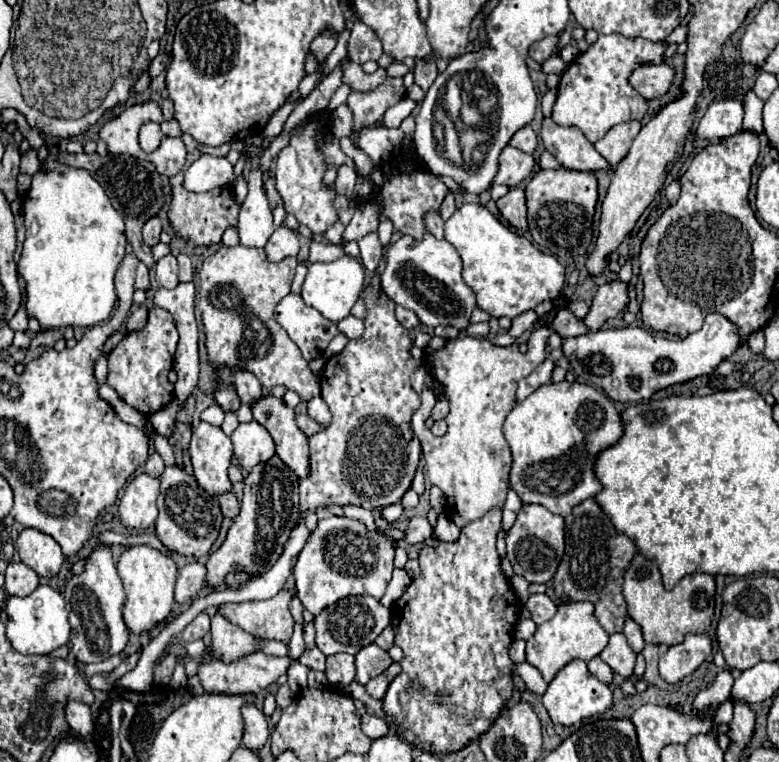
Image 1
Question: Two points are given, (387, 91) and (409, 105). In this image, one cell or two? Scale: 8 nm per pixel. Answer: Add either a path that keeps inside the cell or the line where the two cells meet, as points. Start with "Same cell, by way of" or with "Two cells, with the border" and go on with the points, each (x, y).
Two cells, with the border (379, 126), (381, 124), (381, 121), (384, 119), (385, 113), (392, 106), (401, 103), (402, 98), (405, 98), (406, 96)

